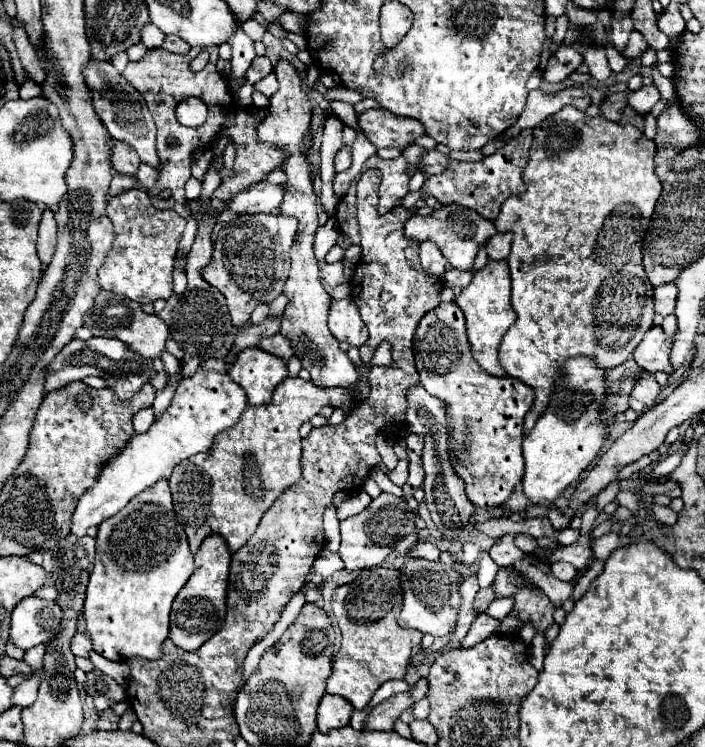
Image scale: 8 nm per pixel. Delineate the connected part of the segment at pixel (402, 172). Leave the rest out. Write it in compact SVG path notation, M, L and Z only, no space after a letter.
M411 145L397 159L381 159L379 155L367 159L365 169L377 169L381 173L379 215L385 215L403 203L403 197L409 193L409 169L419 169L421 155L423 147Z

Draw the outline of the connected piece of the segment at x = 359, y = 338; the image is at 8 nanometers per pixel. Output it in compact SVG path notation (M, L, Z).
M351 297L331 303L329 331L337 341L347 341L353 347L361 347L369 339L369 331L363 325L357 305Z

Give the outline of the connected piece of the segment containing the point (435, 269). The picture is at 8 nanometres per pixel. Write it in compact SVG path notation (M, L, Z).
M429 241L419 243L419 257L421 257L421 267L425 269L427 275L441 277L445 273L447 259L443 257L443 253L435 243L429 243Z

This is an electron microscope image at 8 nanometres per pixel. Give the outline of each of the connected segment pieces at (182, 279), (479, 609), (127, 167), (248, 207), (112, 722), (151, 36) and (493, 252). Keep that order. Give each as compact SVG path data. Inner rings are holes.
M175 267L173 279L175 279L175 287L173 287L173 293L175 293L177 297L181 297L181 295L183 295L183 291L185 291L185 287L187 287L187 277L185 277L185 273L181 271L181 267Z
M491 585L491 587L485 587L485 589L479 589L479 593L477 593L475 601L473 601L473 609L475 609L475 613L477 613L477 615L485 613L485 611L487 611L487 607L491 605L491 601L493 601L493 599L495 599L493 585Z
M115 141L115 143L113 143L111 165L113 165L113 169L115 169L117 173L135 177L139 165L141 165L141 159L139 159L139 155L135 155L135 149L133 149L133 147L129 147L127 143Z
M257 183L251 187L251 191L239 193L231 203L227 205L231 211L237 213L279 213L279 205L283 201L285 187L283 185L271 185L271 183Z
M107 709L99 719L99 730L111 731L118 729L119 715L115 715L111 709Z
M147 25L147 29L143 29L143 45L147 49L155 49L155 47L161 47L163 45L163 39L165 39L165 33L159 31L159 27L155 25Z
M497 233L485 245L491 261L507 261L511 249L511 233Z

